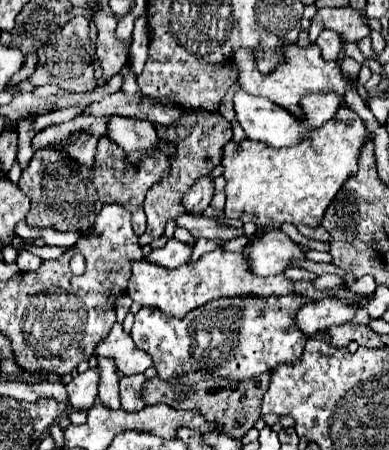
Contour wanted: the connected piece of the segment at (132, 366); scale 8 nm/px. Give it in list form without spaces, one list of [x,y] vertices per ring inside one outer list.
[[[118,322],[112,326],[108,336],[98,344],[96,354],[104,356],[104,358],[114,358],[118,370],[124,376],[140,374],[152,366],[152,358],[144,350],[138,350],[134,346],[130,334],[126,334],[122,330],[122,324],[118,324]]]

